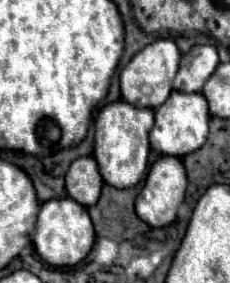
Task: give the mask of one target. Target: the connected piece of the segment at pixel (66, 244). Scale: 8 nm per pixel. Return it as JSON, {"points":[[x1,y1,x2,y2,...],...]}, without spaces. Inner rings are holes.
{"points":[[56,198,48,200,40,206,36,234,34,234,34,248,36,252,50,264,50,266,74,266,84,260,94,244,94,226,88,216,88,210,72,198]]}

